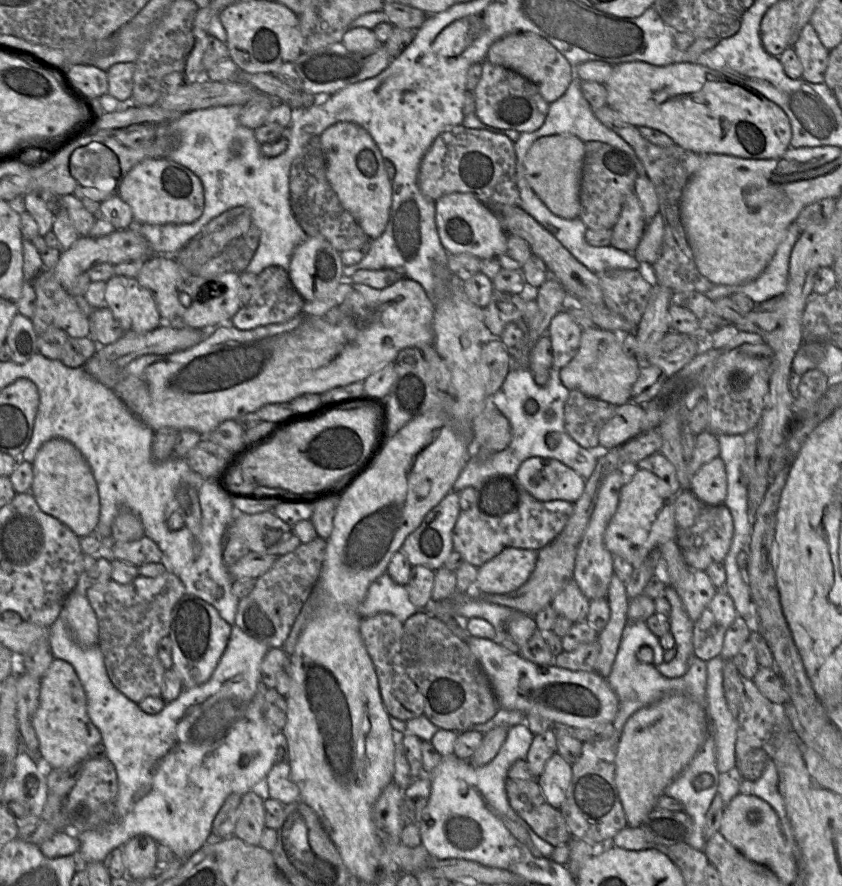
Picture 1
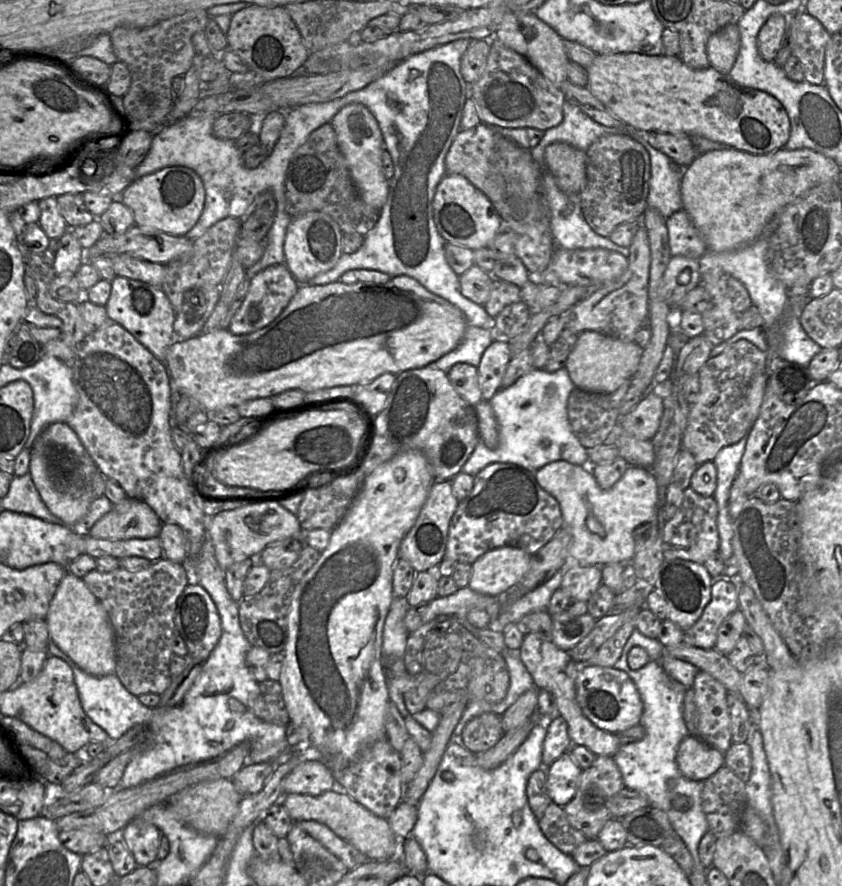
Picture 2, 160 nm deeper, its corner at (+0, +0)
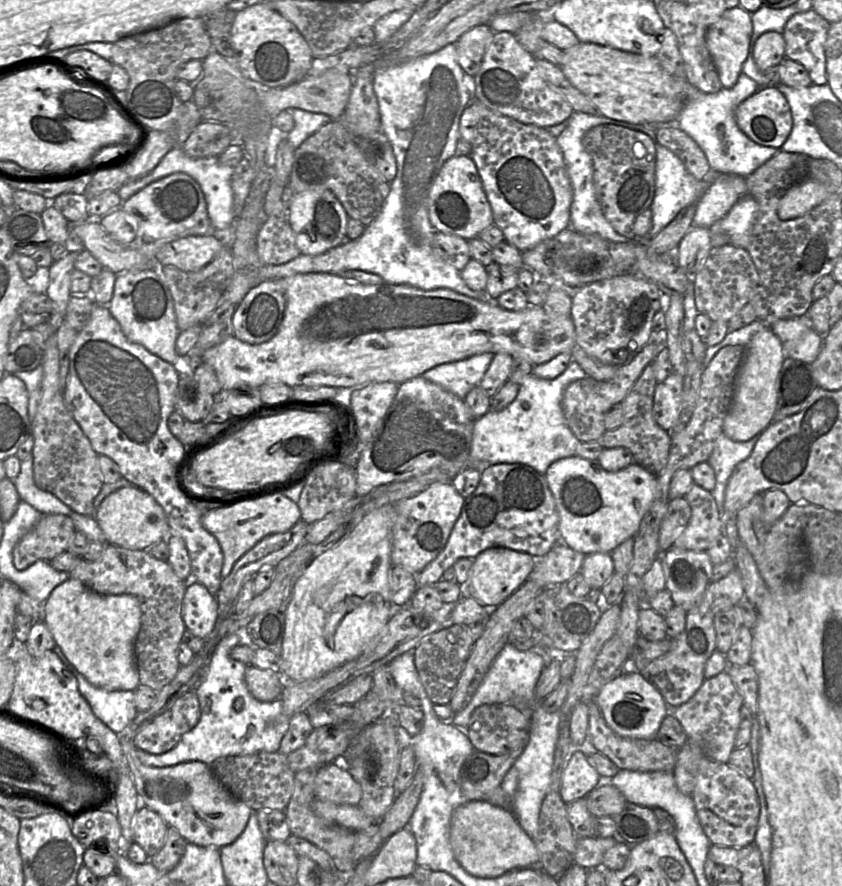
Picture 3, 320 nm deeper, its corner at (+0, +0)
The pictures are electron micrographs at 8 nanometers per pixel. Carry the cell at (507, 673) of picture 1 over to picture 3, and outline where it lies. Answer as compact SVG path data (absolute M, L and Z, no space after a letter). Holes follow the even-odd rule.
M630 668L600 689L596 703L611 729L621 736L636 739L655 739L663 719L670 710L655 685Z

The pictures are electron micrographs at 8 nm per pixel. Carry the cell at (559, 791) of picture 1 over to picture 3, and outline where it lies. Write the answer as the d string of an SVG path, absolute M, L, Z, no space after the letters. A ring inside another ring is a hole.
M573 751L563 771L560 797L565 803L586 797L602 781L589 757L582 751Z

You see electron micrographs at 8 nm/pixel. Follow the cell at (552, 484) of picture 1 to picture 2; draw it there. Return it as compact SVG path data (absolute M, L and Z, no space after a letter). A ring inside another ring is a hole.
M564 460L544 465L535 471L535 477L538 484L560 504L563 527L569 529L571 533L569 558L573 562L581 566L598 565L602 567L609 563L632 561L638 542L635 530L655 518L658 488L651 468L628 466L623 476L607 490L599 487L589 467L575 465Z

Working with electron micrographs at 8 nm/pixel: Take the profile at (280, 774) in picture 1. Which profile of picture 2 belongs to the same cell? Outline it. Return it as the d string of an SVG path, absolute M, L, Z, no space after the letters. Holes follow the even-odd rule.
M306 760L295 767L283 782L284 795L320 795L338 790L330 767L322 760Z

